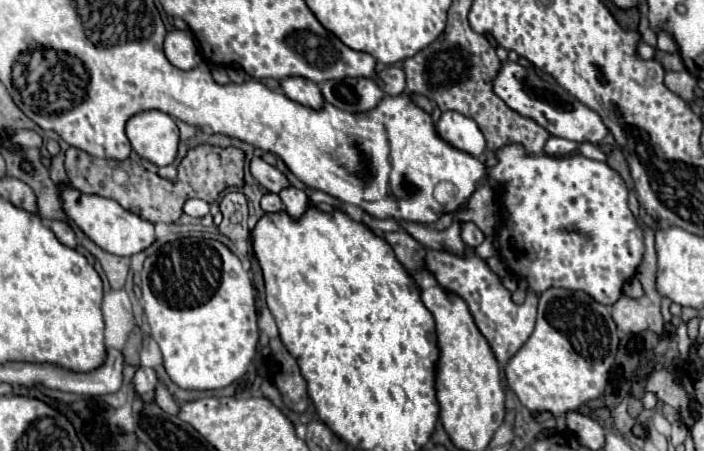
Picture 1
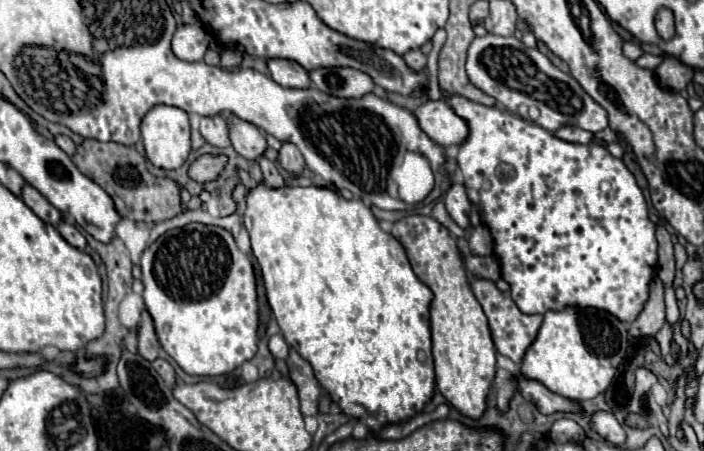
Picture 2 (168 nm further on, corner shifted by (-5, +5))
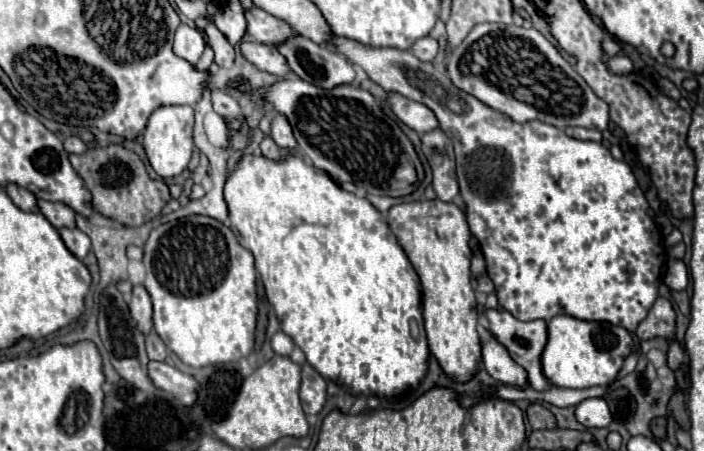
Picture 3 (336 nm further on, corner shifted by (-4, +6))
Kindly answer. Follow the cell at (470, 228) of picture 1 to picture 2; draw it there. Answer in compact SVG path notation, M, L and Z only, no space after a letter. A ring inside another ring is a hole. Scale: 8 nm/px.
M454 183L450 187L450 191L446 193L444 197L446 201L446 209L450 213L450 217L462 227L462 229L472 229L470 225L470 219L468 219L468 211L470 211L470 201L468 201L468 195L466 195L466 189L458 183Z

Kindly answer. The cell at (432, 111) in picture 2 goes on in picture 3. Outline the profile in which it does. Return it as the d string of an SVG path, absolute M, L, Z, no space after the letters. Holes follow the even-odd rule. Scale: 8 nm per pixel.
M389 92L387 102L389 102L389 108L393 110L393 114L395 114L405 126L409 126L411 130L415 130L417 134L429 132L429 130L433 130L433 128L439 126L435 114L433 114L425 104L407 100L405 96L395 94L395 92Z

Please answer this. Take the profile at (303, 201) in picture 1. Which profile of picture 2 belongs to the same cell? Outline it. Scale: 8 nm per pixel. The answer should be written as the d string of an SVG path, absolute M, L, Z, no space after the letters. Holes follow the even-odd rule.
M284 143L280 149L280 165L290 173L290 175L302 175L306 163L304 157L300 155L300 151L296 149L296 145L292 143Z

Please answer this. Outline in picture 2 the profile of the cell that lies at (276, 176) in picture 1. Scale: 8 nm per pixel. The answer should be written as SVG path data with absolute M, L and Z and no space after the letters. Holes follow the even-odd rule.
M228 115L228 121L232 123L230 141L232 141L234 149L248 161L260 159L266 153L266 149L268 149L264 135L252 123L240 121L234 115Z

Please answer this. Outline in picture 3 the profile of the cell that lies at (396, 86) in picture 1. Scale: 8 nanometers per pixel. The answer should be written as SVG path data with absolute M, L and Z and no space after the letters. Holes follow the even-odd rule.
M425 36L425 38L421 38L419 42L415 42L415 46L413 46L413 50L411 50L411 52L413 52L419 60L433 62L433 58L437 56L437 50L439 50L437 40L435 40L435 38L431 38L431 36Z

